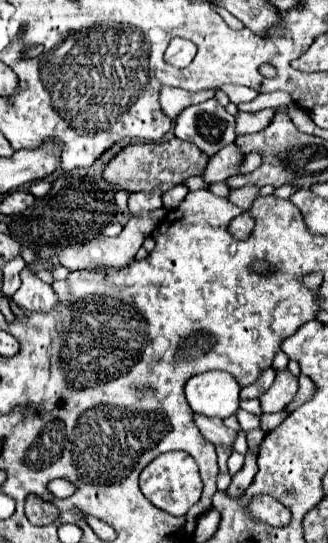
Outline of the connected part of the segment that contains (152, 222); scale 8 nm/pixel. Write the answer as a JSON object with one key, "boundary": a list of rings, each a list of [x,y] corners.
{"boundary":[[[160,208],[160,210],[152,210],[152,212],[140,212],[140,214],[134,214],[126,228],[122,230],[120,236],[116,238],[108,238],[108,236],[98,236],[96,240],[92,242],[84,242],[84,244],[72,244],[72,246],[66,246],[64,250],[58,252],[58,262],[62,266],[66,266],[68,270],[72,268],[102,268],[102,264],[110,266],[110,268],[120,268],[128,262],[132,262],[134,254],[138,252],[138,248],[142,246],[144,238],[146,238],[146,232],[152,232],[160,220],[166,216],[166,210]]]}

